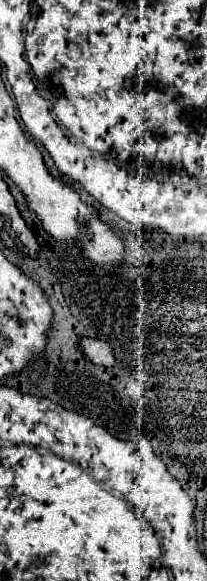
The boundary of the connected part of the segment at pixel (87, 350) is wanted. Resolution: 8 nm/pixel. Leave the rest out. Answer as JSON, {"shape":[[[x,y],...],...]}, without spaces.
{"shape":[[[82,337],[78,343],[78,351],[82,353],[82,357],[88,363],[94,363],[94,365],[100,365],[106,369],[114,367],[114,363],[116,363],[116,357],[114,357],[114,351],[110,349],[110,345],[106,341],[100,341],[94,337]]]}

